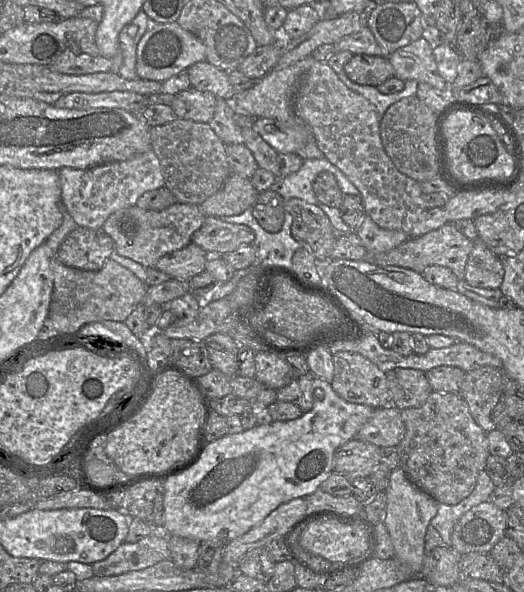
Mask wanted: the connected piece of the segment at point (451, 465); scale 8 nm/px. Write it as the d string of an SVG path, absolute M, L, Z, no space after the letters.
M431 392L426 401L417 407L401 410L405 434L398 445L400 467L408 479L438 503L456 505L473 491L478 475L485 470L489 456L487 433L472 418L468 404L459 393Z

